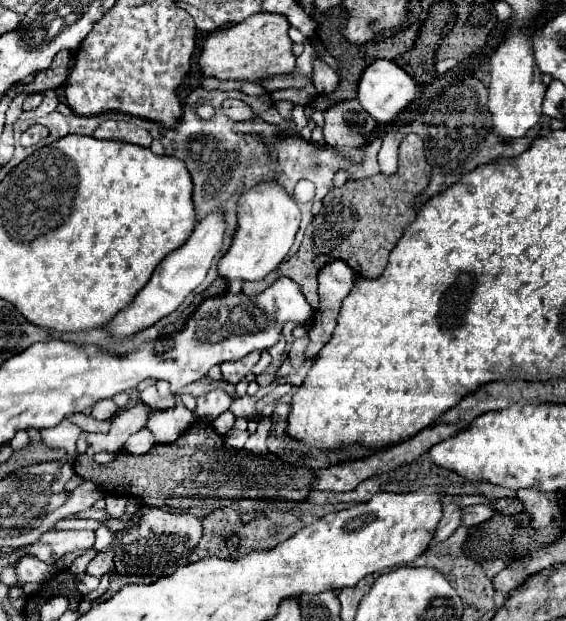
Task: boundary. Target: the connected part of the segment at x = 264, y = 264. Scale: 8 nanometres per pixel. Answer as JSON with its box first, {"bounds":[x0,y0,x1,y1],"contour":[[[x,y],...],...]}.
{"bounds":[217,183,301,281],"contour":[[[263,183],[241,195],[237,203],[237,217],[239,225],[233,237],[229,251],[223,255],[217,267],[217,275],[233,281],[261,281],[265,279],[289,253],[295,233],[299,229],[301,213],[297,203],[285,193],[277,183]]]}

